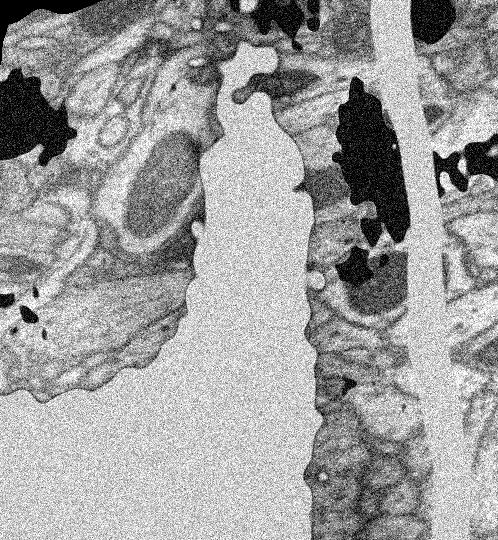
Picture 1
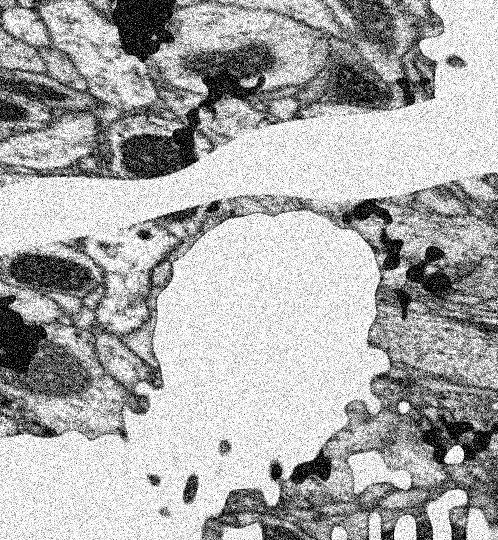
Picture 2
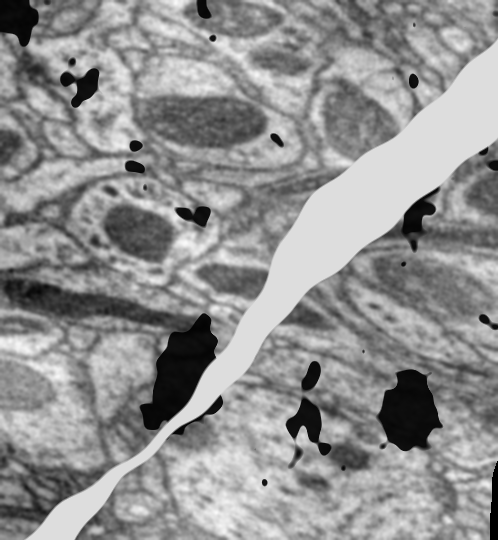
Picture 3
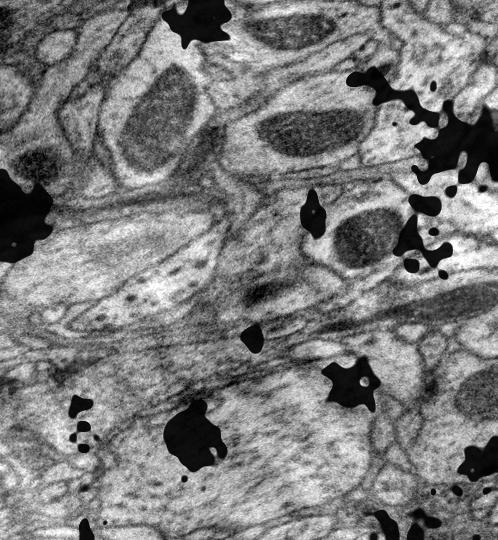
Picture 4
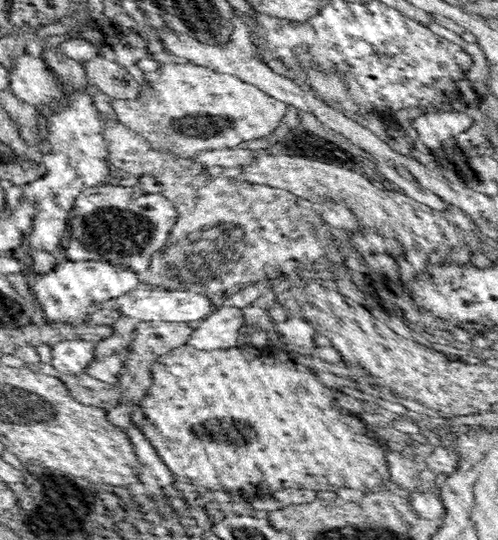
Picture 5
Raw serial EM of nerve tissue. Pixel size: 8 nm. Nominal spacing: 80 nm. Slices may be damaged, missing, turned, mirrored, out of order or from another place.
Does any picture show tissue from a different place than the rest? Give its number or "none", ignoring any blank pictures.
none

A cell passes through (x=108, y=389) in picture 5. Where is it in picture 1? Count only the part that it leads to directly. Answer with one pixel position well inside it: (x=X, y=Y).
(x=423, y=451)

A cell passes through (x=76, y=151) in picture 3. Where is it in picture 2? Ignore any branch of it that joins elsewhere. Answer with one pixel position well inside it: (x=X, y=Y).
(x=60, y=68)

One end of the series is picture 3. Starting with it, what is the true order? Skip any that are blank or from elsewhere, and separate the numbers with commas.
3, 4, 1, 2, 5

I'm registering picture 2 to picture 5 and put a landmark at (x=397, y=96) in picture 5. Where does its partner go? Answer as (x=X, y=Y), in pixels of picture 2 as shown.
(x=420, y=11)

